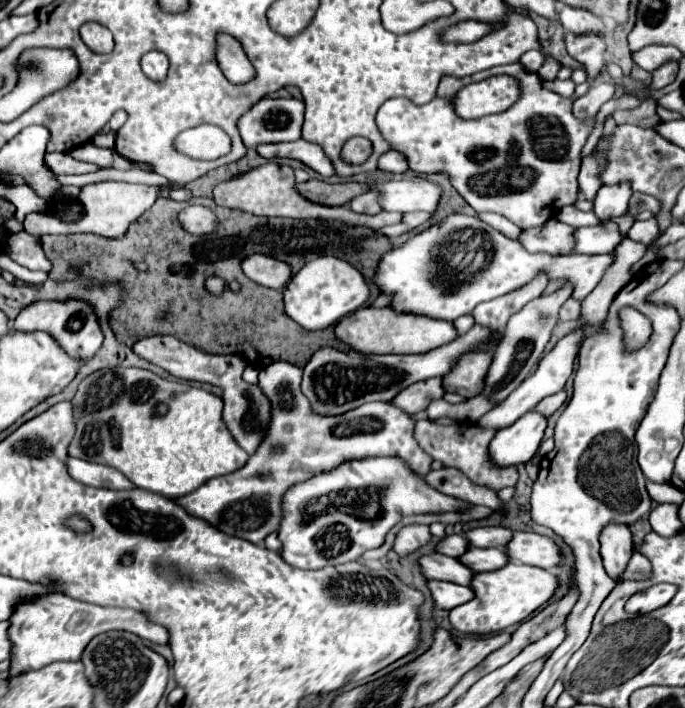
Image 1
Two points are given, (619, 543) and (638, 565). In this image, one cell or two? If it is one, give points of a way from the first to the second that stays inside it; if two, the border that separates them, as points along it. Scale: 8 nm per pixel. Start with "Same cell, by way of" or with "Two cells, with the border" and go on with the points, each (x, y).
Two cells, with the border (618, 583), (618, 576), (621, 575), (621, 572), (625, 571), (626, 564), (629, 562), (630, 556), (632, 555), (634, 548)

